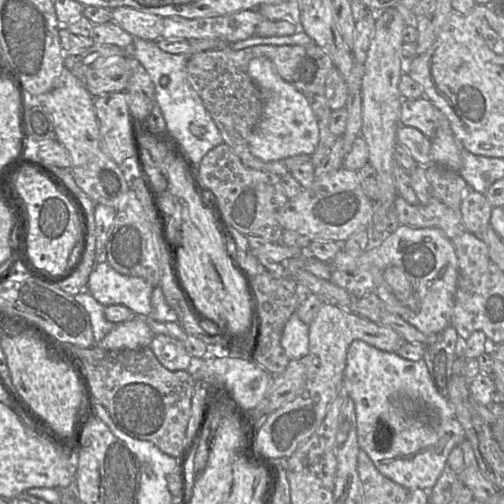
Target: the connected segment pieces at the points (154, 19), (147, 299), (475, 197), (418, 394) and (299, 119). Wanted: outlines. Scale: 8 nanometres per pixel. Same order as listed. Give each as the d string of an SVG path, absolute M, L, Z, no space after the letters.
M128 6L117 7L112 10L112 22L134 38L156 42L163 32L164 18L141 12Z
M107 262L94 268L87 285L89 293L103 306L123 305L144 318L151 313L154 286L143 278L118 273Z
M471 189L467 191L460 205L465 230L481 234L490 226L492 209L485 194Z
M354 340L347 349L343 388L355 404L360 450L368 455L381 474L408 491L429 491L442 473L451 451L466 439L466 435L448 398L435 385L424 359L408 360L395 352Z
M265 57L252 59L247 73L263 96L261 118L249 137L251 154L265 162L313 154L319 143L319 127L306 97L292 84L281 79L272 62Z

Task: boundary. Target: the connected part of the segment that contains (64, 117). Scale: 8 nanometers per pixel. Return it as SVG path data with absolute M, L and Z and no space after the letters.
M65 69L62 84L40 96L32 96L31 107L42 106L52 117L56 140L62 144L71 156L71 173L77 186L95 203L121 208L128 199L131 190L128 182L117 165L102 150L100 126L94 108L95 98L82 82Z

